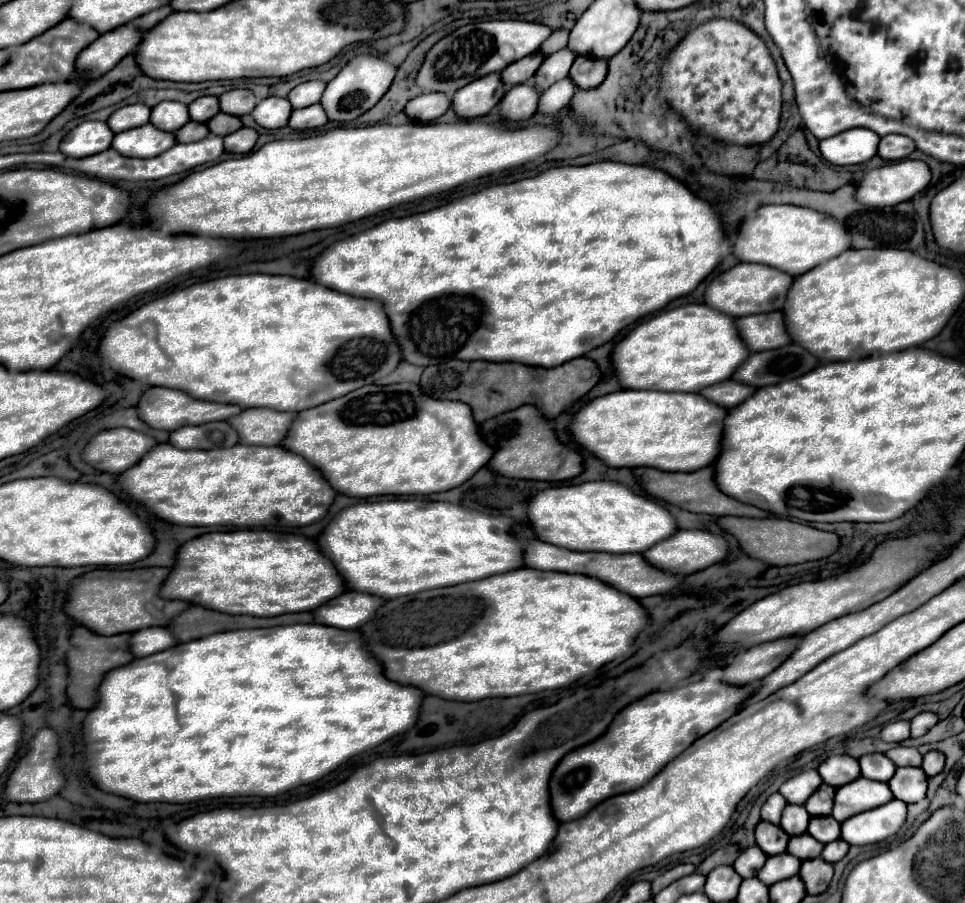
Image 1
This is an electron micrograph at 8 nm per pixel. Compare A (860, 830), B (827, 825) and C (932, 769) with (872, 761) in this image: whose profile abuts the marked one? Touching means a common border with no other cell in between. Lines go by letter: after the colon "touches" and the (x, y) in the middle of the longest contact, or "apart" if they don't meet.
A: apart
B: apart
C: apart

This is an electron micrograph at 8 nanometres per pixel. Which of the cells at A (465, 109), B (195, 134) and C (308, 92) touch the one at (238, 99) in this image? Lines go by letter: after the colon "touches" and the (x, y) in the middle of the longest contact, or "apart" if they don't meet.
A: apart
B: apart
C: apart

